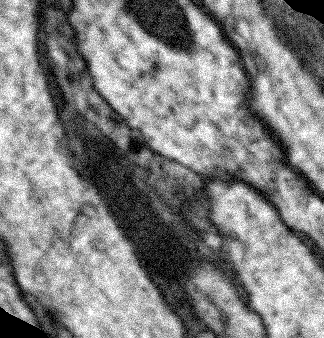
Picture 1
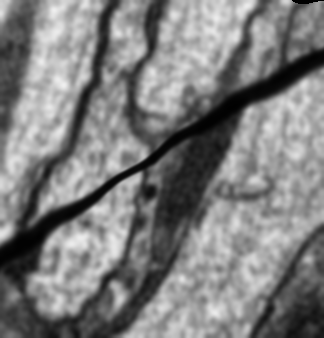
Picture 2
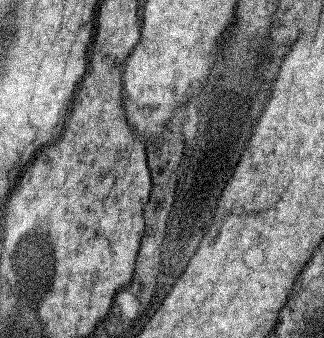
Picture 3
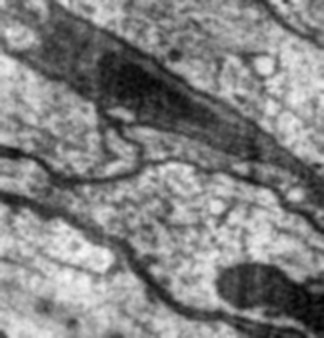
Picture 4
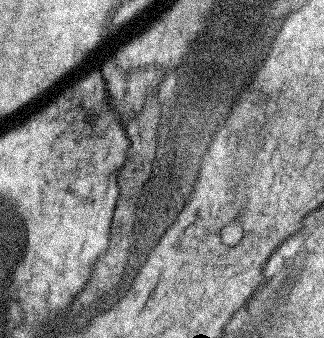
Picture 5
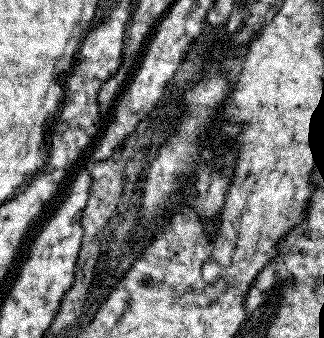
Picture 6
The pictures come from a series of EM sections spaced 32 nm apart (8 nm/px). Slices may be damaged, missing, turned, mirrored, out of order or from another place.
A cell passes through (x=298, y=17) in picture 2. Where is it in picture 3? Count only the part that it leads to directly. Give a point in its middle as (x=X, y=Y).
(x=300, y=8)

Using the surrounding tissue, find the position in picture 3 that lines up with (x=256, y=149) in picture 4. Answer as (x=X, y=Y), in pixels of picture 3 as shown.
(x=169, y=259)

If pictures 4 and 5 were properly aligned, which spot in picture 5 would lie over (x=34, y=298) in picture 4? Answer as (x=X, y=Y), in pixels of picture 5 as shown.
(x=3, y=38)

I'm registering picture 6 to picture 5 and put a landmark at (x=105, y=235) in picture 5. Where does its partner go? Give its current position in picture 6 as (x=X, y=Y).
(x=70, y=273)

